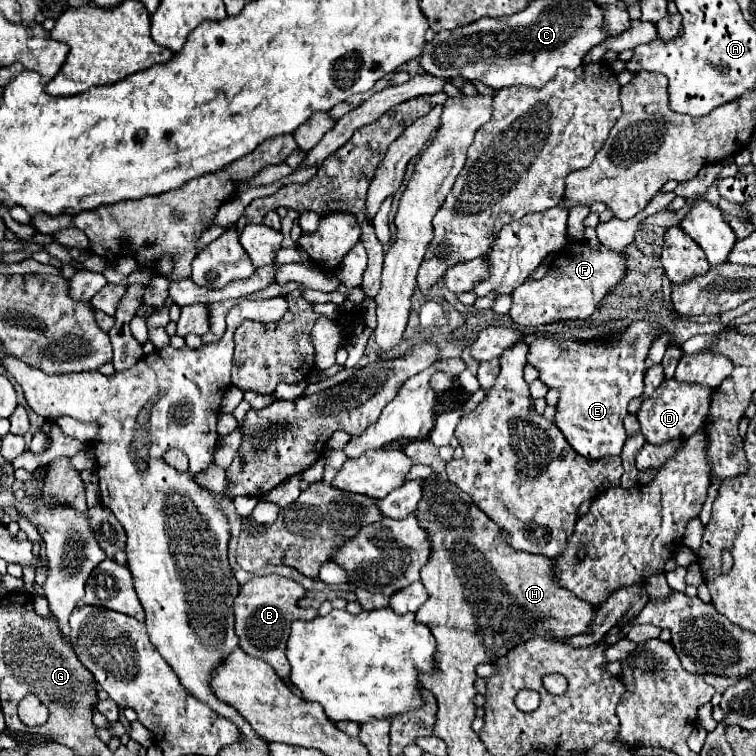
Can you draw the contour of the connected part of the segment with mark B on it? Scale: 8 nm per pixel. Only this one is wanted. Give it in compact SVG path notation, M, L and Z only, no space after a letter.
M280 575L254 577L246 585L240 587L238 597L234 599L234 615L236 615L236 635L240 639L240 647L250 655L264 659L274 667L278 677L288 679L290 663L286 659L286 641L290 635L290 623L296 619L314 619L318 613L312 607L300 607L300 599L306 595L306 589Z

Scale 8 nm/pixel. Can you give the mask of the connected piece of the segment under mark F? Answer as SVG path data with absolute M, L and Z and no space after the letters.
M584 241L568 243L554 259L554 271L538 281L524 281L516 291L512 291L510 317L520 327L536 327L554 321L576 321L588 319L602 297L624 277L626 265L624 255L614 253L606 247L590 249Z

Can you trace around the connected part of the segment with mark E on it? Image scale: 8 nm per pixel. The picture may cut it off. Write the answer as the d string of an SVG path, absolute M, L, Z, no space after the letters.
M650 315L646 321L636 321L624 333L610 341L564 341L556 343L550 337L536 337L530 345L528 363L540 367L540 379L548 387L560 389L558 429L564 433L570 447L586 459L602 459L620 455L626 441L624 417L628 403L644 389L644 359L660 325Z

